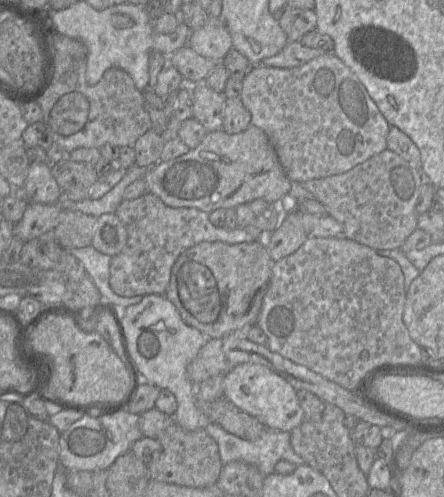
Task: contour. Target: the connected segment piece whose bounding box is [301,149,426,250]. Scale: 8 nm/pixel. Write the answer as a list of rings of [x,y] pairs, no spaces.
[[[385,149],[347,172],[311,179],[301,184],[323,204],[328,215],[342,225],[342,236],[374,250],[385,250],[399,249],[406,238],[417,228],[419,215],[415,212],[415,204],[424,181],[426,179],[423,176],[422,168],[418,170],[412,167],[398,154]]]

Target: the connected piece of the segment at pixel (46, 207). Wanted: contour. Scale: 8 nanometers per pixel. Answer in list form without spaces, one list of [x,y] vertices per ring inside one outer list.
[[[62,200],[53,204],[28,203],[22,219],[14,225],[14,236],[27,242],[52,231],[62,209]]]

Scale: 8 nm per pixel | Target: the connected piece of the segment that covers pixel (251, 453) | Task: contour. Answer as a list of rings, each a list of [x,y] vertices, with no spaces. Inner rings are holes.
[[[204,421],[203,427],[218,445],[222,466],[232,461],[243,461],[267,476],[275,472],[275,465],[280,460],[295,465],[305,463],[291,446],[290,432],[265,429],[257,440],[247,441],[210,421]]]

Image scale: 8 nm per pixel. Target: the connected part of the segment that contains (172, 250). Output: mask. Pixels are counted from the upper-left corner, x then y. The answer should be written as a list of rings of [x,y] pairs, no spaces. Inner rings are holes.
[[[150,192],[133,200],[123,200],[115,210],[115,214],[127,230],[127,243],[124,249],[111,259],[109,284],[112,290],[122,297],[165,295],[170,283],[172,267],[177,258],[198,243],[225,242],[236,244],[264,239],[262,231],[257,228],[227,229],[216,227],[211,223],[209,213],[197,208],[169,207],[158,196]]]

